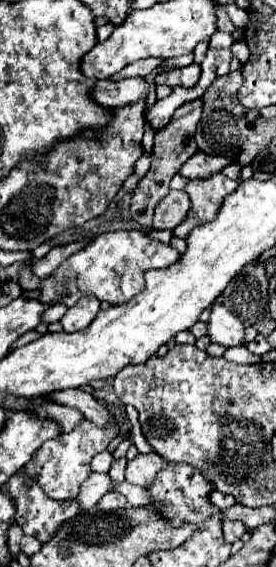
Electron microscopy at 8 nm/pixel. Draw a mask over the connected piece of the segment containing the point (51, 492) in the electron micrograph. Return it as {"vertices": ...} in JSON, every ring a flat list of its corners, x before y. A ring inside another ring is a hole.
{"vertices":[[83,420,79,428,75,428,69,434,59,434,53,440,47,440,39,452,31,458,31,462,25,466,25,472,43,488,43,492,55,500,69,500,75,498,81,490,81,484,91,474,91,460,95,454,107,450,109,442,119,434,119,426,115,428,95,428,89,420]]}

